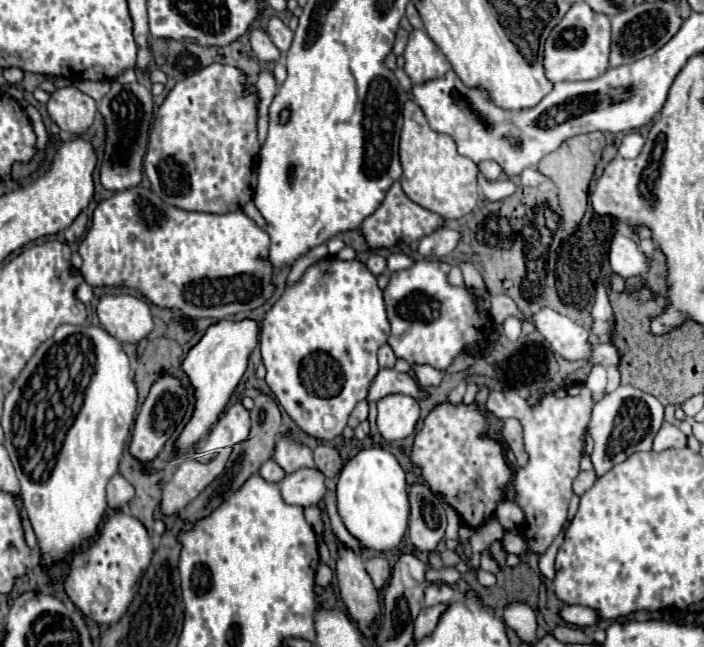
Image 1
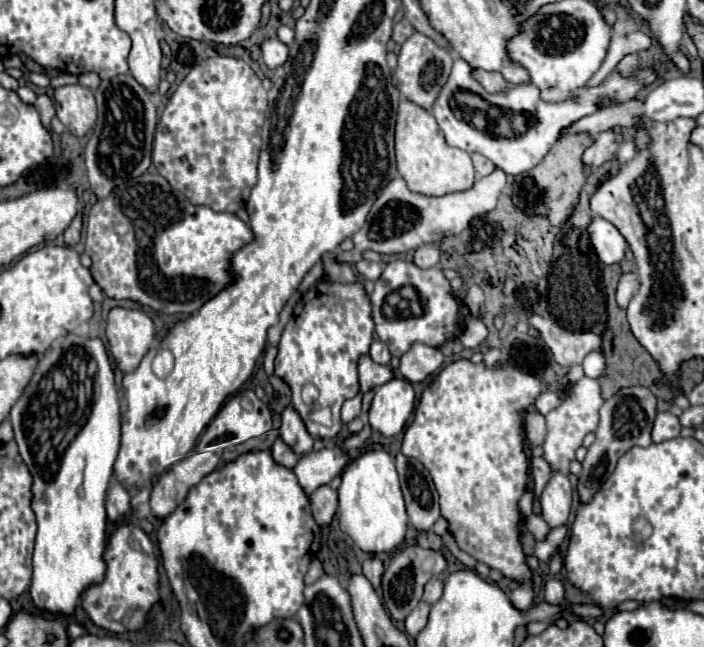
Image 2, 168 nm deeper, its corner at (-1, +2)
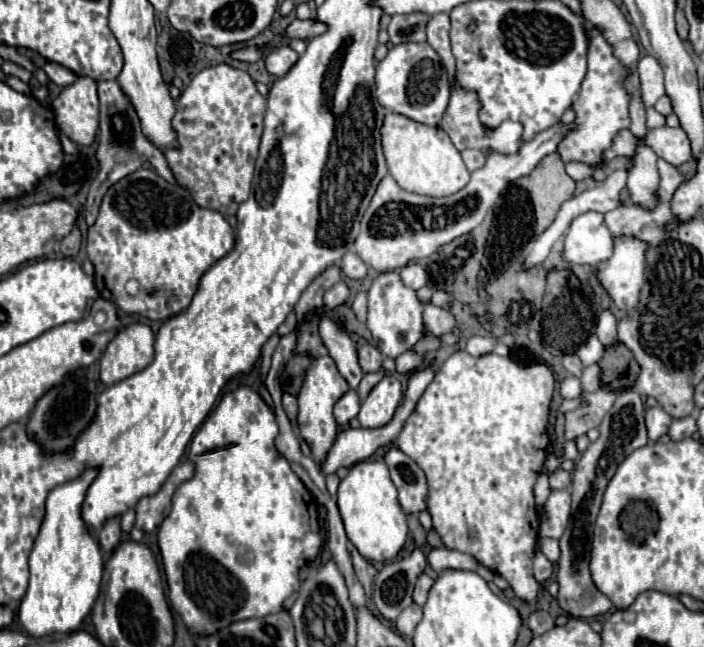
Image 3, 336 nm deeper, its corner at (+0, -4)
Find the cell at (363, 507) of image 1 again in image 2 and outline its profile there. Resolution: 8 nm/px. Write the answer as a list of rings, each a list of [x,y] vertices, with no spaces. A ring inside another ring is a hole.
[[[366,451],[346,465],[342,471],[342,485],[338,487],[340,497],[340,525],[352,537],[352,541],[366,553],[390,553],[406,535],[408,517],[400,491],[398,473],[394,459],[382,451]]]

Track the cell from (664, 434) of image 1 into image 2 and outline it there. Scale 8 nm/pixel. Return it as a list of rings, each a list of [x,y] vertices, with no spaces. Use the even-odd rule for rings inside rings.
[[[658,411],[656,421],[654,421],[654,429],[652,429],[652,441],[660,443],[666,439],[674,439],[680,435],[680,421],[676,415],[668,413],[668,411]]]

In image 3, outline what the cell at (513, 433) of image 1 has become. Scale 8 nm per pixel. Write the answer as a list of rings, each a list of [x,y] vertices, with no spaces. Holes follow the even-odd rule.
[[[557,469],[549,475],[549,485],[551,489],[569,489],[571,487],[571,473]]]

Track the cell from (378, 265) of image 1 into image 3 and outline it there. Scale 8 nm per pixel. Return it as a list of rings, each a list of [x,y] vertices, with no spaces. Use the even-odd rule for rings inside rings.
[[[349,253],[343,257],[341,269],[349,279],[365,279],[367,277],[367,265],[355,253]]]

